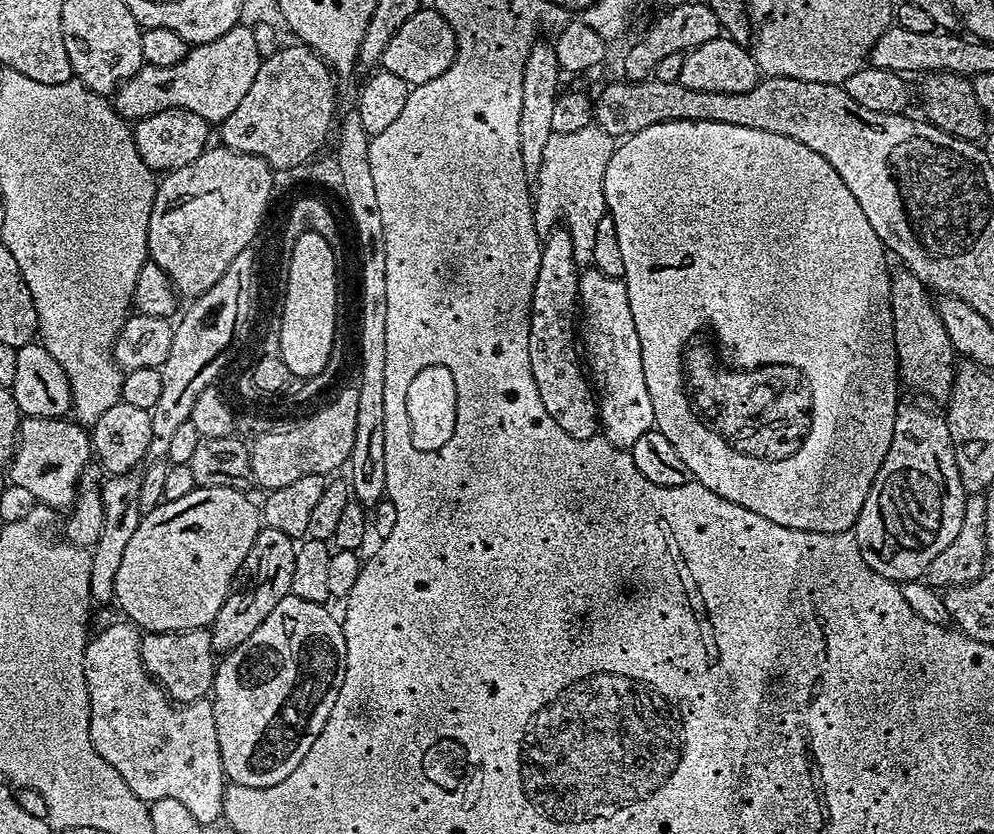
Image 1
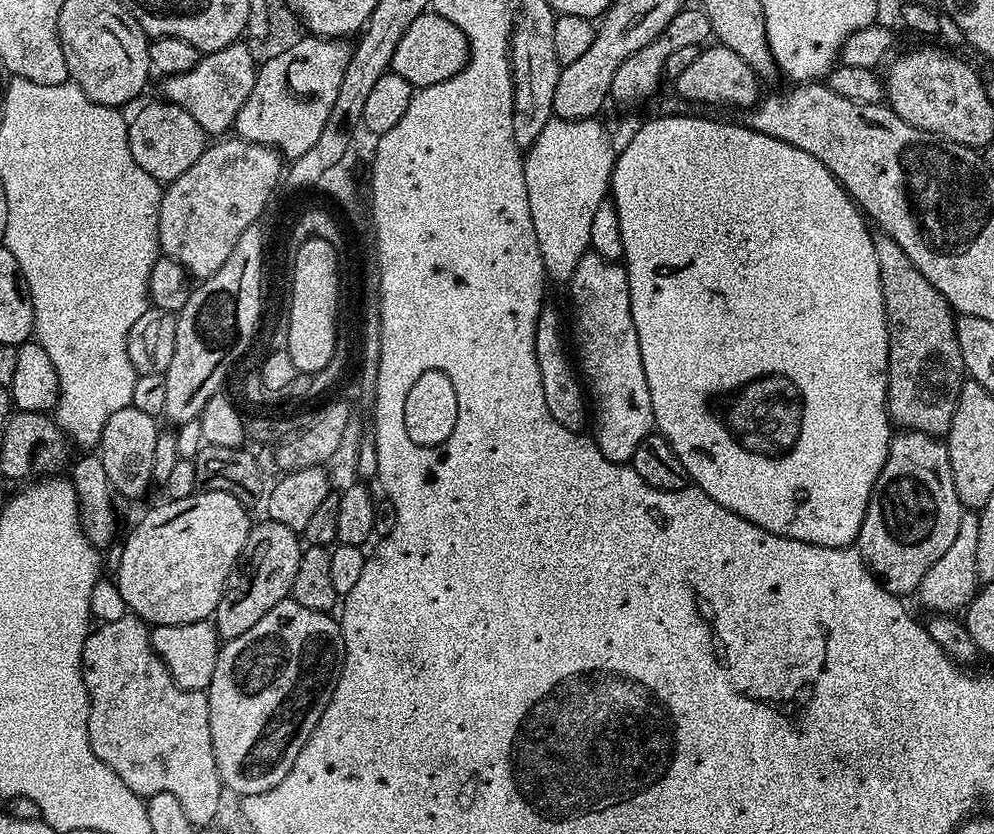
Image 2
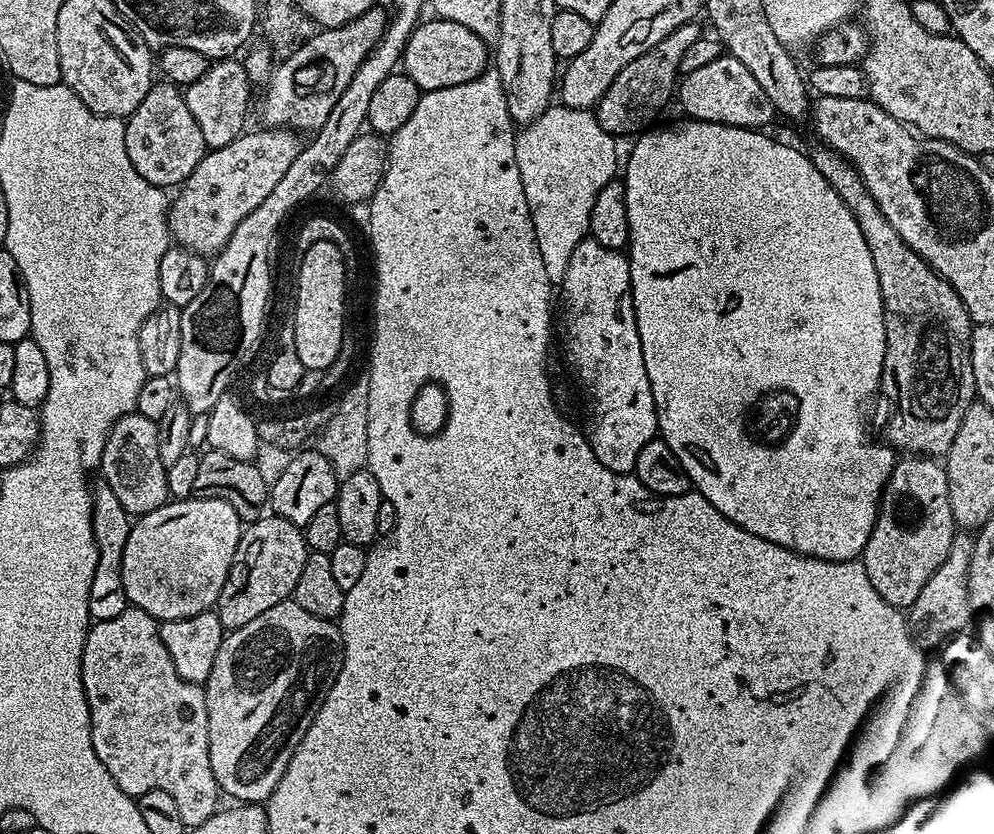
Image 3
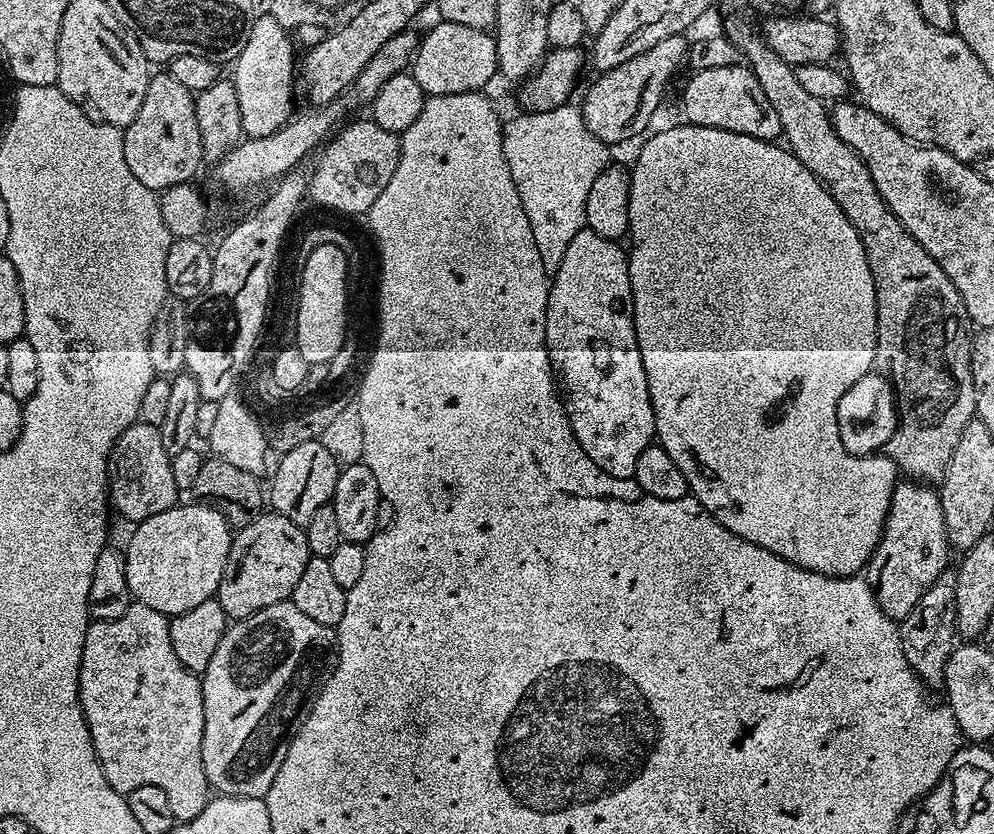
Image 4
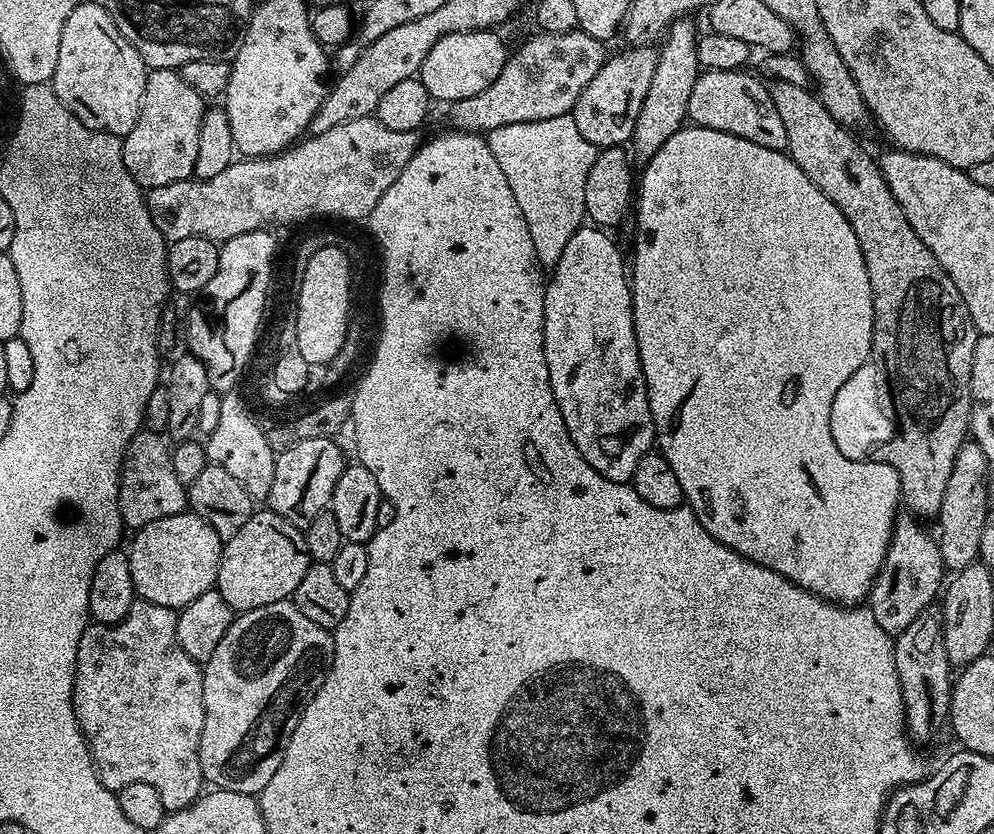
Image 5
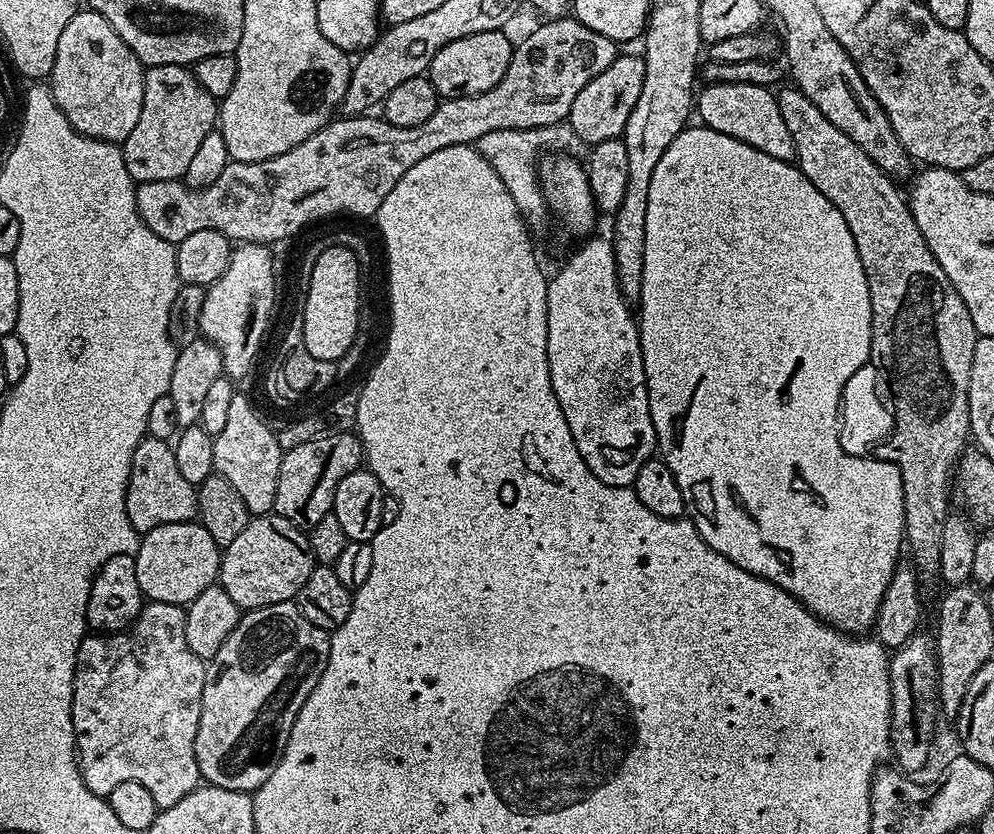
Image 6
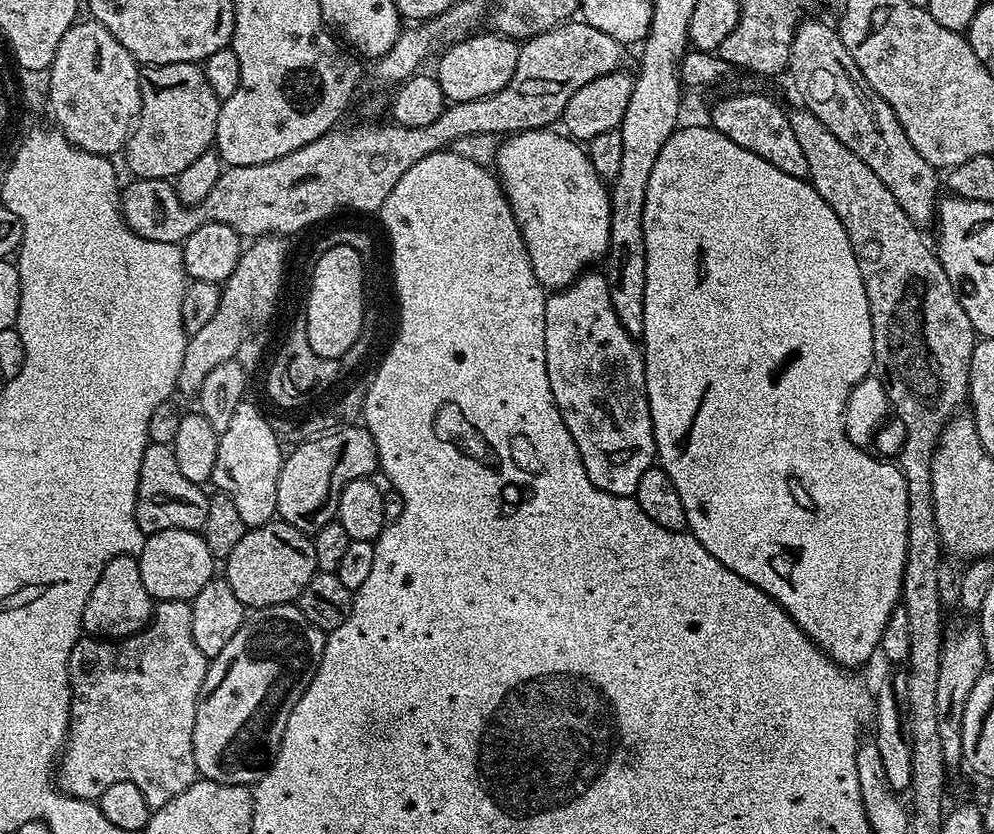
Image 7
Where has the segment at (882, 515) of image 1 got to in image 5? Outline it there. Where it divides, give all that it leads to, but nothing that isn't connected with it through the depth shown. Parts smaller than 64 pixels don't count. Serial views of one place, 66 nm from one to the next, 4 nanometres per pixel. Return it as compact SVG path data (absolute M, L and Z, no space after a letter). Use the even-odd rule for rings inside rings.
M904 514L892 526L892 537L886 550L886 558L872 583L872 590L866 597L867 607L874 614L874 622L882 626L889 636L899 636L922 610L933 607L932 600L941 595L946 580L946 569L942 554L936 545L937 537L923 528L921 521L911 514Z

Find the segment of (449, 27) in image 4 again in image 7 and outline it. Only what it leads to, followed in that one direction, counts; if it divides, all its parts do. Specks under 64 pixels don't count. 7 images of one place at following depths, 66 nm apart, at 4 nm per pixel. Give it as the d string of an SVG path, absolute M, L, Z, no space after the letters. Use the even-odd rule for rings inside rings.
M488 30L485 36L472 35L474 34L465 35L449 43L435 61L437 64L434 75L442 86L445 101L470 102L498 94L498 90L502 90L502 86L510 82L514 66L518 66L520 44L513 37L501 36L492 30Z

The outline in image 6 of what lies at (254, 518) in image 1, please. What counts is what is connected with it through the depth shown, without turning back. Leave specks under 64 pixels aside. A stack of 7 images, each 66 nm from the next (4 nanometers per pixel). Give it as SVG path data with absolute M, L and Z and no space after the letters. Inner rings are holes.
M170 522L166 526L154 526L154 530L143 533L140 548L135 552L136 569L138 570L138 586L140 593L148 600L170 602L187 606L192 603L202 590L217 583L220 574L220 554L222 549L210 538L210 530L206 530L199 522Z

